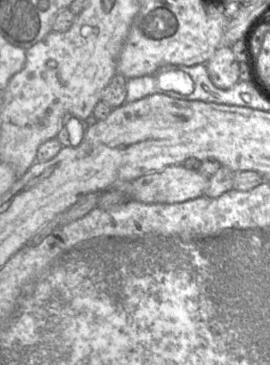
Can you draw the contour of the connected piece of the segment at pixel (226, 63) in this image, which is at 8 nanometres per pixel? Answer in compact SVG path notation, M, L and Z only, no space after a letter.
M219 46L205 66L212 83L220 89L229 89L239 81L239 63L230 47Z

